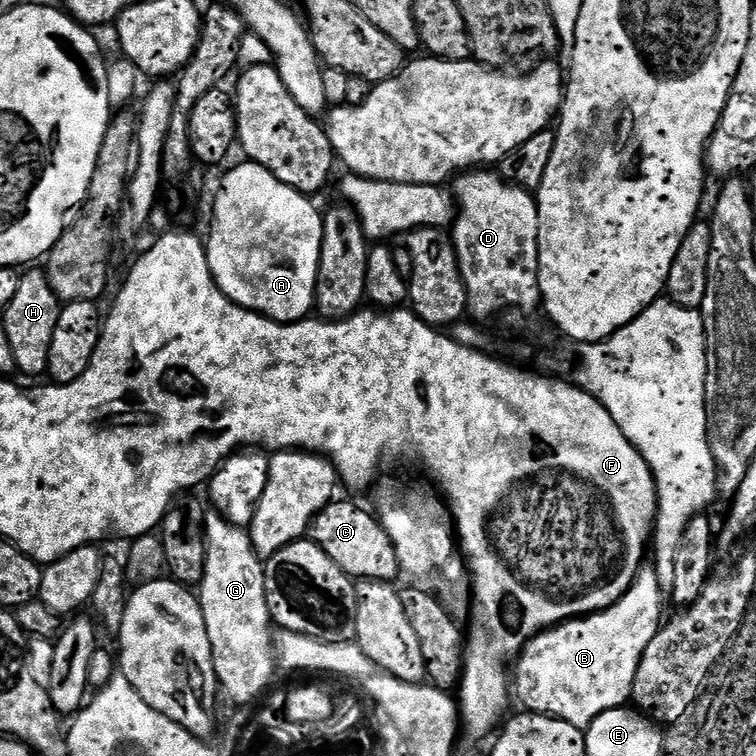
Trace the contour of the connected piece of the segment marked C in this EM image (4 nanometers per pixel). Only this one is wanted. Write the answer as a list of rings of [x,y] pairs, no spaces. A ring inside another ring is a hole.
[[[333,499],[312,520],[310,539],[348,576],[356,580],[395,581],[401,575],[398,554],[379,519],[348,500]]]

